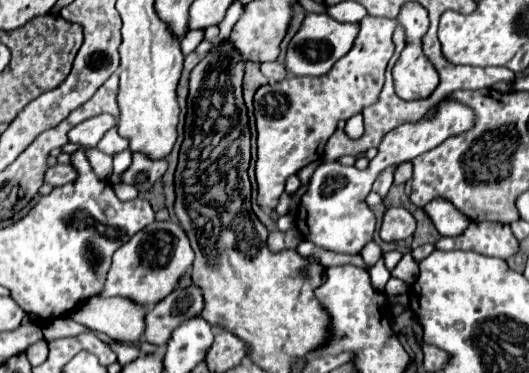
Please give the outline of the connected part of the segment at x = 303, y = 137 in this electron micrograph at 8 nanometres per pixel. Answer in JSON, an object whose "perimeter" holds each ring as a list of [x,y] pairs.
{"perimeter":[[[364,16],[360,32],[348,56],[340,58],[332,70],[318,78],[284,78],[276,84],[260,86],[256,102],[256,128],[258,128],[258,204],[272,208],[284,192],[288,176],[300,172],[310,162],[324,154],[328,138],[334,134],[340,120],[360,114],[364,108],[378,102],[384,86],[384,72],[394,54],[392,32],[396,20]]]}

